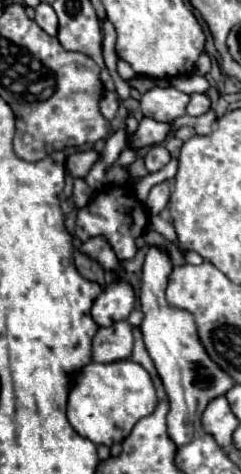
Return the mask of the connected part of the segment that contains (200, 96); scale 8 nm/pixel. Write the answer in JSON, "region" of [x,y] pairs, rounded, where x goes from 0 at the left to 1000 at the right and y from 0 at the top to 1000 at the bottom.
{"region":[[[801,196],[793,200],[793,213],[776,222],[776,243],[793,247],[826,247],[842,238],[859,238],[876,226],[876,209],[851,200],[851,196]]]}

